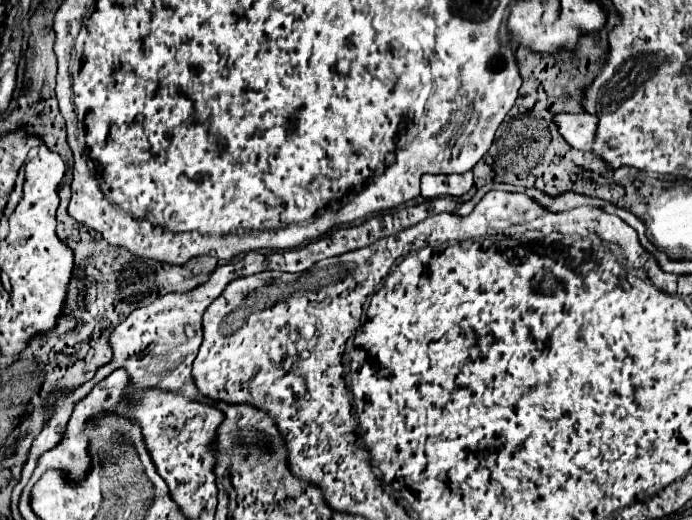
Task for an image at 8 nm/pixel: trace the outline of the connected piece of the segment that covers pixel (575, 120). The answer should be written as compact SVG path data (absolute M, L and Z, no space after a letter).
M587 112L557 114L555 122L569 146L583 152L593 152L591 146L595 144L595 126L597 126L597 118L593 114Z

